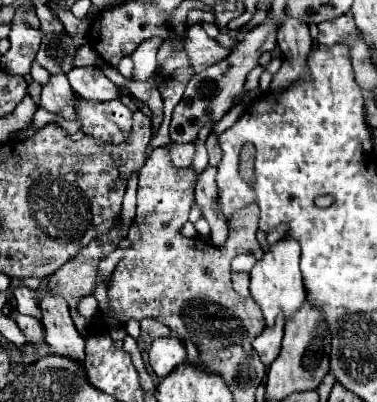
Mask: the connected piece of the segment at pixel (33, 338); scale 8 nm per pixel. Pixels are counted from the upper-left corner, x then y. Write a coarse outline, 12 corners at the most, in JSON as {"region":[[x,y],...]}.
{"region":[[18,314],[16,324],[28,342],[44,340],[44,326],[32,316]]}

